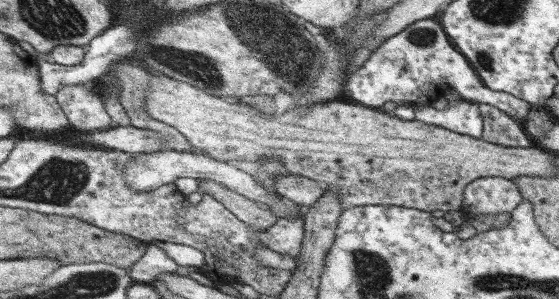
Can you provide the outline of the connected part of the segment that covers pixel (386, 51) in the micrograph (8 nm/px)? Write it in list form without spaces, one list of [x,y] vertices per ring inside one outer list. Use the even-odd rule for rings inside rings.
[[[431,18],[417,20],[399,34],[387,38],[381,46],[377,46],[377,50],[369,54],[367,62],[355,74],[345,78],[345,94],[361,102],[365,108],[381,108],[385,102],[401,102],[403,108],[413,108],[415,104],[433,102],[445,88],[455,90],[463,102],[491,104],[517,124],[525,122],[529,110],[533,108],[529,102],[523,102],[511,94],[489,90],[481,78],[473,74],[467,58],[451,48],[443,26],[435,24]]]

